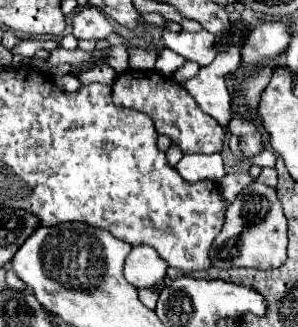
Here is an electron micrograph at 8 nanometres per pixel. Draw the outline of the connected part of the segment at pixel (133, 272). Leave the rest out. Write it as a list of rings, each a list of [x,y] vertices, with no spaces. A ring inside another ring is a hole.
[[[133,246],[125,258],[125,278],[135,288],[153,288],[159,280],[165,278],[167,262],[149,246]]]

